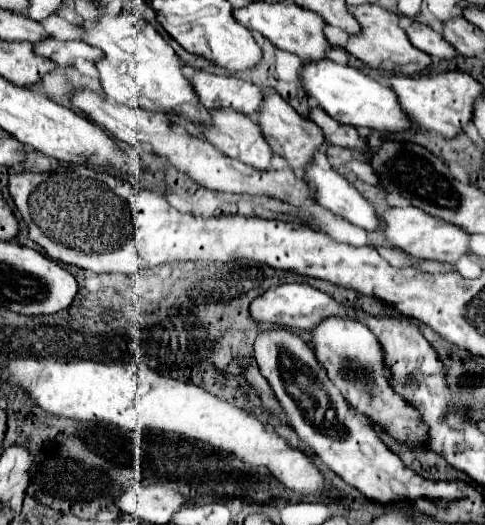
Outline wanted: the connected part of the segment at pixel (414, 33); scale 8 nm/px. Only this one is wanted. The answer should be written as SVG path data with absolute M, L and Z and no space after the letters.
M413 21L405 31L407 31L407 35L409 35L409 41L411 41L417 49L425 51L425 53L431 55L431 57L437 57L437 59L453 59L453 57L459 55L459 53L455 51L455 47L451 47L451 45L443 39L443 35L437 33L437 31L433 31L429 25L423 25L423 23L419 23L419 21Z

